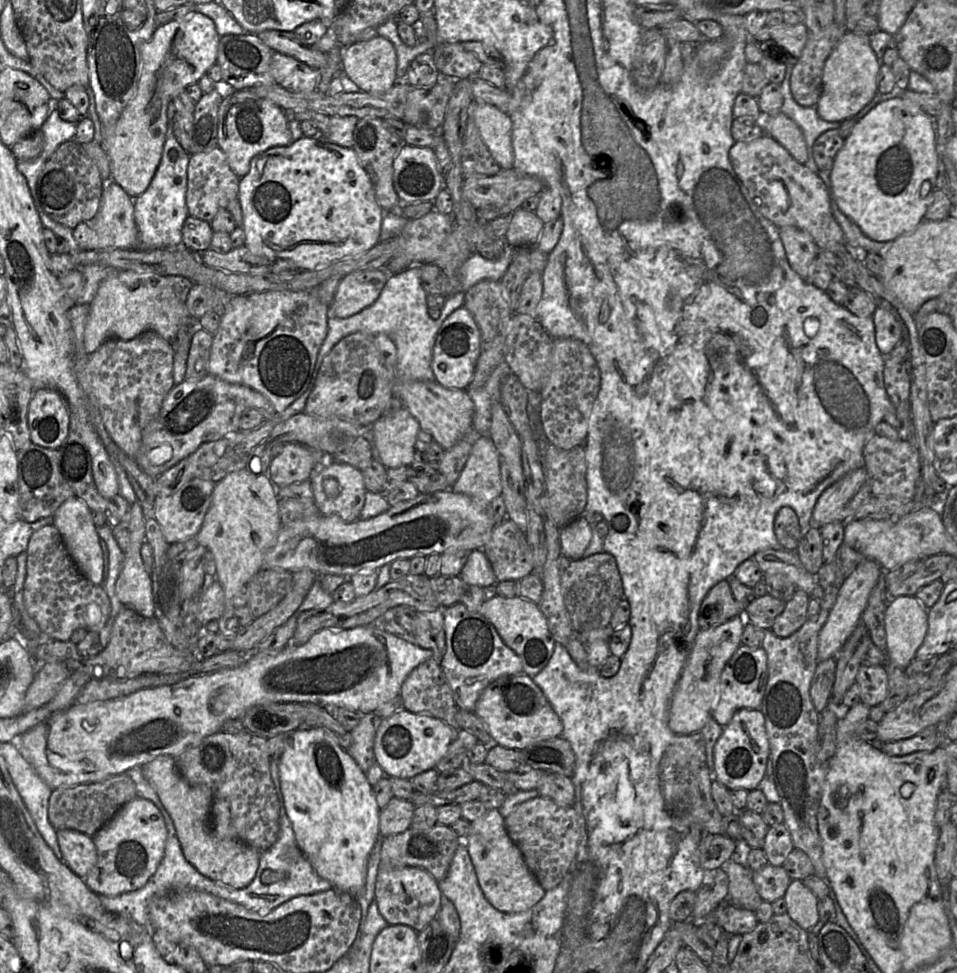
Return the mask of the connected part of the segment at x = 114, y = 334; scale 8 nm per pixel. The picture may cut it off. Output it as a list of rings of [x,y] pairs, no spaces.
[[[112,271],[100,284],[89,306],[84,329],[87,354],[96,351],[108,339],[128,341],[146,331],[153,331],[173,343],[181,326],[193,320],[185,303],[175,295],[167,276],[156,272]]]

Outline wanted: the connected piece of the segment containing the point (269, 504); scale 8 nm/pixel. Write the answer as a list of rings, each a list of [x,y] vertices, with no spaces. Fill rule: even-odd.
[[[244,468],[215,483],[210,507],[195,538],[213,554],[215,579],[225,594],[224,611],[218,620],[219,631],[225,633],[227,621],[234,616],[232,598],[263,569],[265,553],[276,542],[281,527],[278,497],[265,474],[255,475]]]

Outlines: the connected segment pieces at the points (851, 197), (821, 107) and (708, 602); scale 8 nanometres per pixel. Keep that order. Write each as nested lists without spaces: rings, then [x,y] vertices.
[[[902,98],[886,99],[880,101],[863,118],[857,120],[851,134],[845,139],[830,172],[830,182],[832,182],[833,193],[839,209],[870,239],[879,242],[894,241],[897,237],[912,232],[925,219],[925,214],[934,199],[936,179],[939,174],[935,119],[936,117],[928,115]]]
[[[848,31],[827,58],[822,74],[822,92],[816,110],[828,122],[855,117],[878,93],[880,61],[870,45],[870,35]]]
[[[724,579],[716,583],[702,600],[698,625],[701,630],[706,630],[742,614],[744,607],[735,599],[729,581]]]

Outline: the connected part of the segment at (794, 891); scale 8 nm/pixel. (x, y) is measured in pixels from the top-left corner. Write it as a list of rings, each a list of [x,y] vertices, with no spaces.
[[[791,880],[784,897],[787,914],[804,930],[809,930],[820,920],[818,898],[801,880]]]

